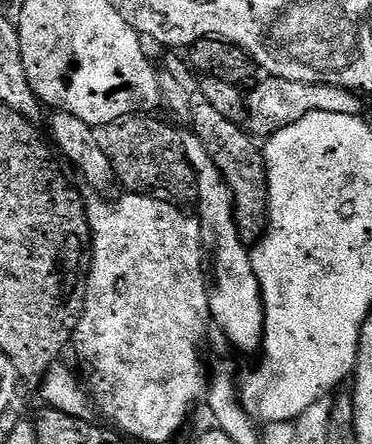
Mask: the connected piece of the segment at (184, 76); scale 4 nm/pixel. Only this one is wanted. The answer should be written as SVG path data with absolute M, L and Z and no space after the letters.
M170 53L167 55L170 56L164 63L164 70L172 73L172 77L176 77L176 81L183 83L188 91L192 133L204 145L208 157L212 157L212 161L216 161L216 169L220 169L224 181L230 186L230 192L234 198L234 220L238 236L247 245L259 243L262 236L266 234L266 226L270 224L268 177L259 144L254 144L257 142L239 124L228 121L228 117L221 115L208 102L208 97L204 97L199 80L189 62L183 56L182 59L178 56L181 54Z

